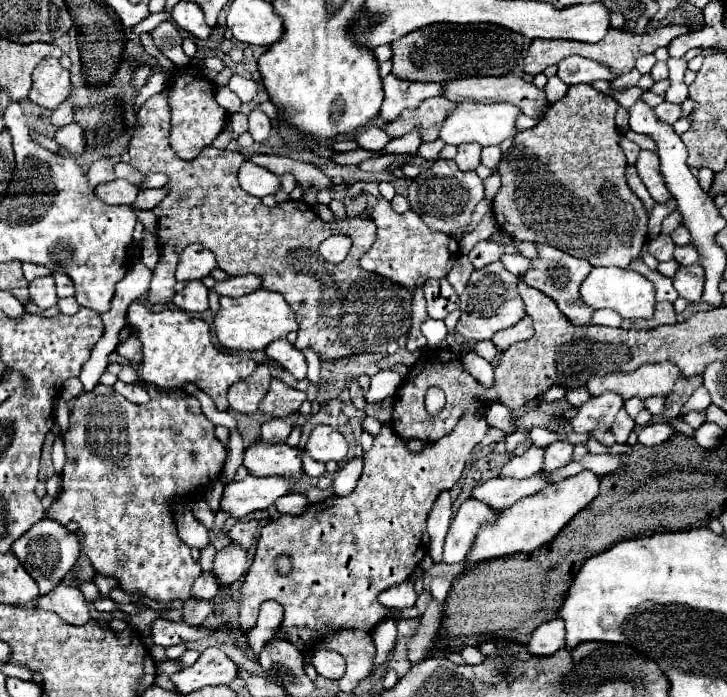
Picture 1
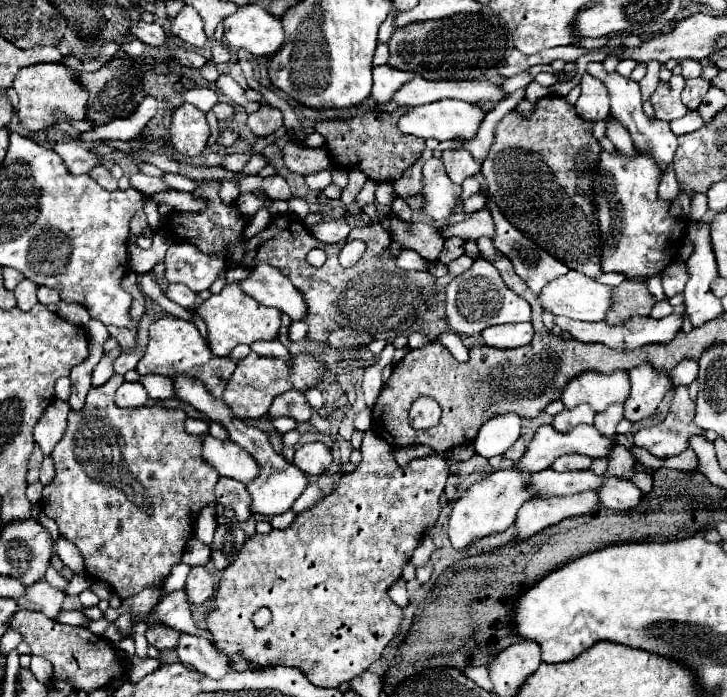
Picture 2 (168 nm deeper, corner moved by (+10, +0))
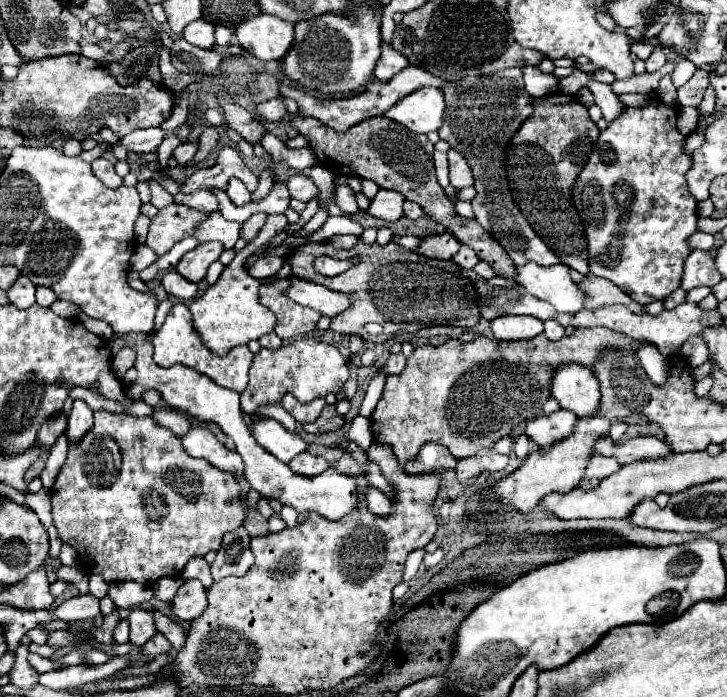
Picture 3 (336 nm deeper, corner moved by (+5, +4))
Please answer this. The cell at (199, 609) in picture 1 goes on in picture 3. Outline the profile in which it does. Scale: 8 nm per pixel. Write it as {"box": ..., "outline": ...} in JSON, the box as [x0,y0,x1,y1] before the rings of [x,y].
{"box":[143,633,171,657],"outline":[[[155,633],[155,635],[143,645],[143,651],[145,651],[147,655],[153,655],[153,657],[157,657],[157,655],[161,655],[161,653],[167,653],[169,649],[171,649],[171,643],[165,639],[163,633]]]}

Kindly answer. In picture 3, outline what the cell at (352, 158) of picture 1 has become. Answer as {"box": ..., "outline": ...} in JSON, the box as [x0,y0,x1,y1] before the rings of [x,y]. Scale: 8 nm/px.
{"box":[227,177,251,205],"outline":[[[231,177],[227,183],[227,195],[235,205],[245,205],[251,201],[251,193],[243,187],[243,183],[237,177]]]}

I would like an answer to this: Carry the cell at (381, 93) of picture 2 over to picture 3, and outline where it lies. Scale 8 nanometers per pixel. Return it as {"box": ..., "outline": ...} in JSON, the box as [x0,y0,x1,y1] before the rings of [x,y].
{"box":[375,43,409,83],"outline":[[[383,43],[381,45],[381,59],[375,67],[375,79],[379,79],[381,83],[387,83],[393,75],[397,75],[399,71],[403,71],[403,67],[407,67],[409,61],[399,55],[391,45]]]}

